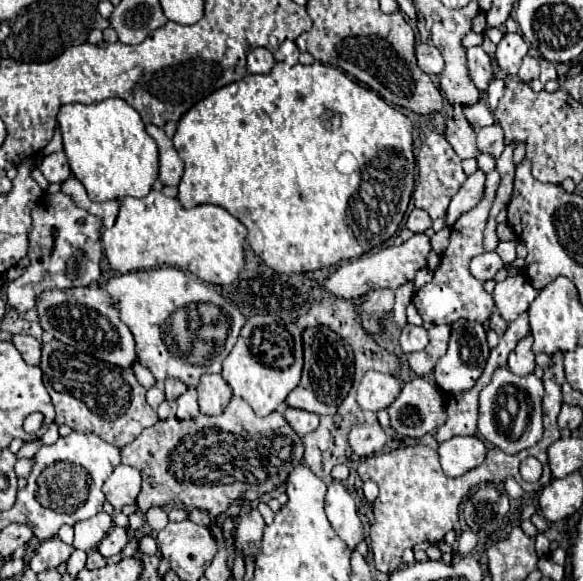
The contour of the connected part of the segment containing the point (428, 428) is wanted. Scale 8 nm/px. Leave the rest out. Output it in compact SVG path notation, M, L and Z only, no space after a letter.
M425 379L409 381L399 397L387 407L391 427L405 437L423 437L447 421L447 407L441 391Z

